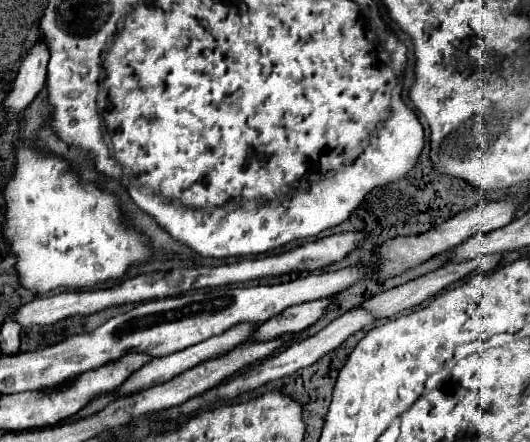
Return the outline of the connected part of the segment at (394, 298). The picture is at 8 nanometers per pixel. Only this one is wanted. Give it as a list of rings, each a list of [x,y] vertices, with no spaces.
[[[496,254],[496,256],[482,256],[482,258],[476,258],[476,260],[470,260],[470,262],[462,262],[462,264],[446,264],[446,266],[442,266],[442,268],[438,268],[438,270],[426,274],[426,276],[420,276],[420,278],[416,278],[416,280],[412,280],[412,282],[406,282],[406,284],[402,284],[402,286],[396,286],[396,288],[392,288],[392,290],[382,292],[382,294],[376,294],[374,298],[368,298],[368,300],[366,300],[364,304],[360,304],[360,306],[362,306],[364,310],[368,310],[368,312],[370,312],[372,316],[376,316],[376,318],[392,318],[392,316],[400,314],[400,312],[404,312],[404,310],[410,310],[410,308],[422,304],[424,300],[432,298],[434,294],[438,294],[440,290],[444,290],[446,286],[450,286],[452,282],[464,278],[464,276],[470,274],[470,272],[476,272],[476,270],[486,272],[486,274],[492,272],[492,270],[498,266],[500,260],[502,260],[502,254]]]

